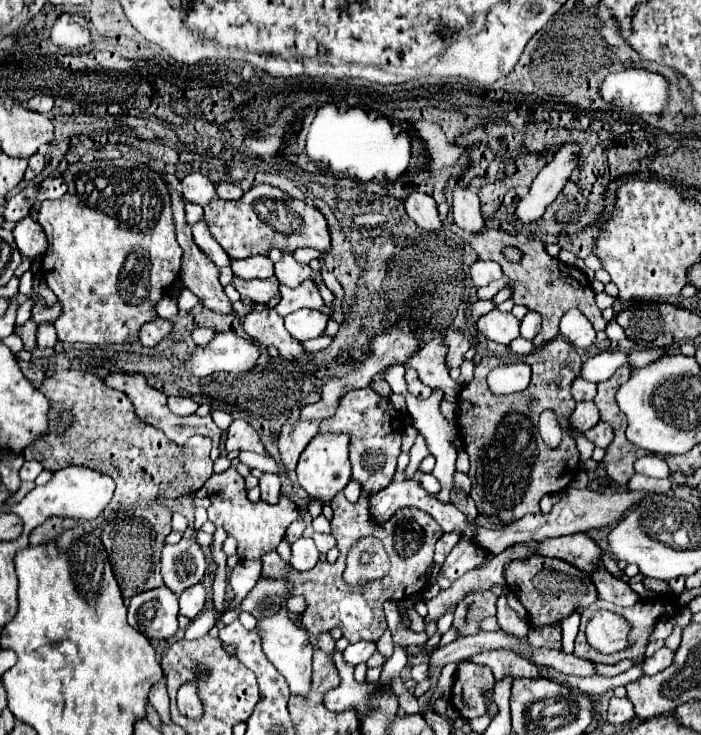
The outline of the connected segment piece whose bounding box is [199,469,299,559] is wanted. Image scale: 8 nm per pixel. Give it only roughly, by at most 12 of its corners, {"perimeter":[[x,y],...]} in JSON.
{"perimeter":[[237,469],[201,489],[209,521],[239,543],[241,559],[273,551],[297,505],[251,503]]}

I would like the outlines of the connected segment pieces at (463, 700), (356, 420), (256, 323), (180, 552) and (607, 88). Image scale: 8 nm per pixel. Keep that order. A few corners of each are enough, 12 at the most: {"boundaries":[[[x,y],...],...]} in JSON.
{"boundaries":[[[461,661],[453,705],[465,719],[487,713],[493,673]],[[373,387],[345,393],[319,433],[349,433],[353,479],[385,489],[403,419]],[[273,309],[249,313],[241,325],[285,359],[307,355]],[[195,537],[165,545],[161,575],[181,595],[207,563]],[[655,71],[609,73],[599,95],[625,113],[658,114],[667,81]]]}

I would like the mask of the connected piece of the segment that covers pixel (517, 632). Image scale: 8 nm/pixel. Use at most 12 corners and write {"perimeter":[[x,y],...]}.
{"perimeter":[[497,599],[497,621],[501,629],[517,639],[527,639],[529,625],[509,605]]}

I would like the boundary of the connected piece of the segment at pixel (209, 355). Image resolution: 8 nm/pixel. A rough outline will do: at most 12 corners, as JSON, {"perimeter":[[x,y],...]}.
{"perimeter":[[217,333],[187,361],[189,373],[243,373],[259,347],[235,333]]}

